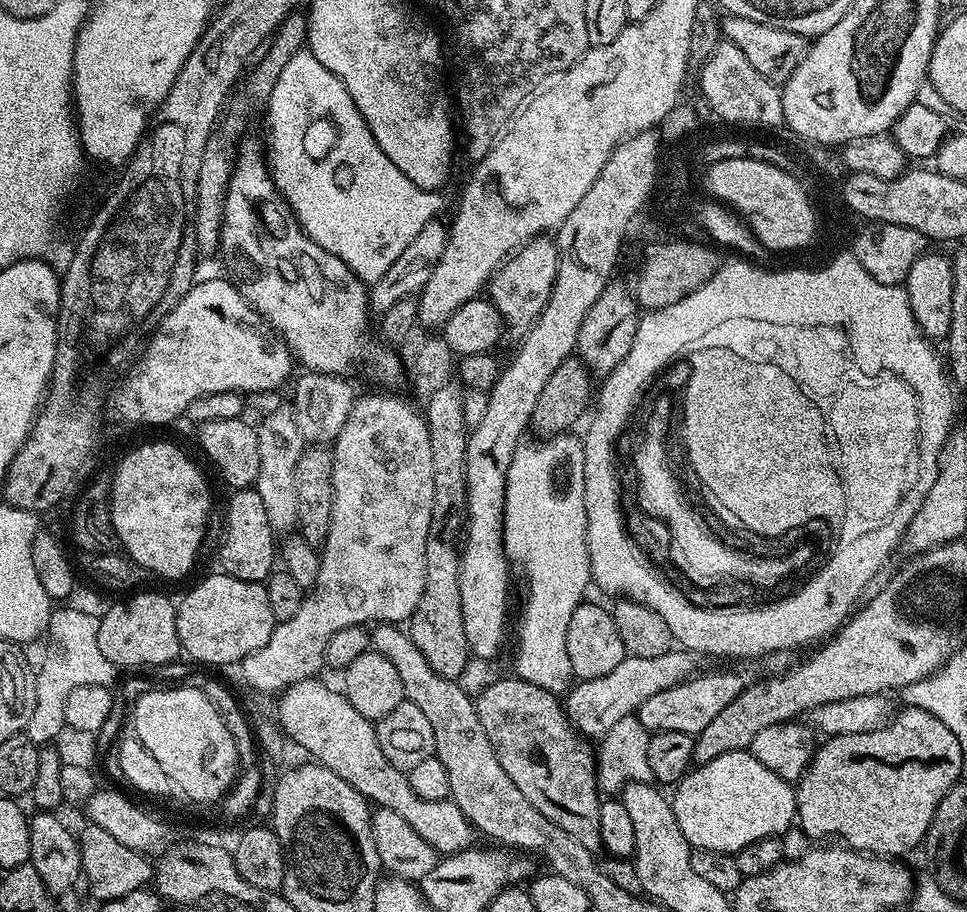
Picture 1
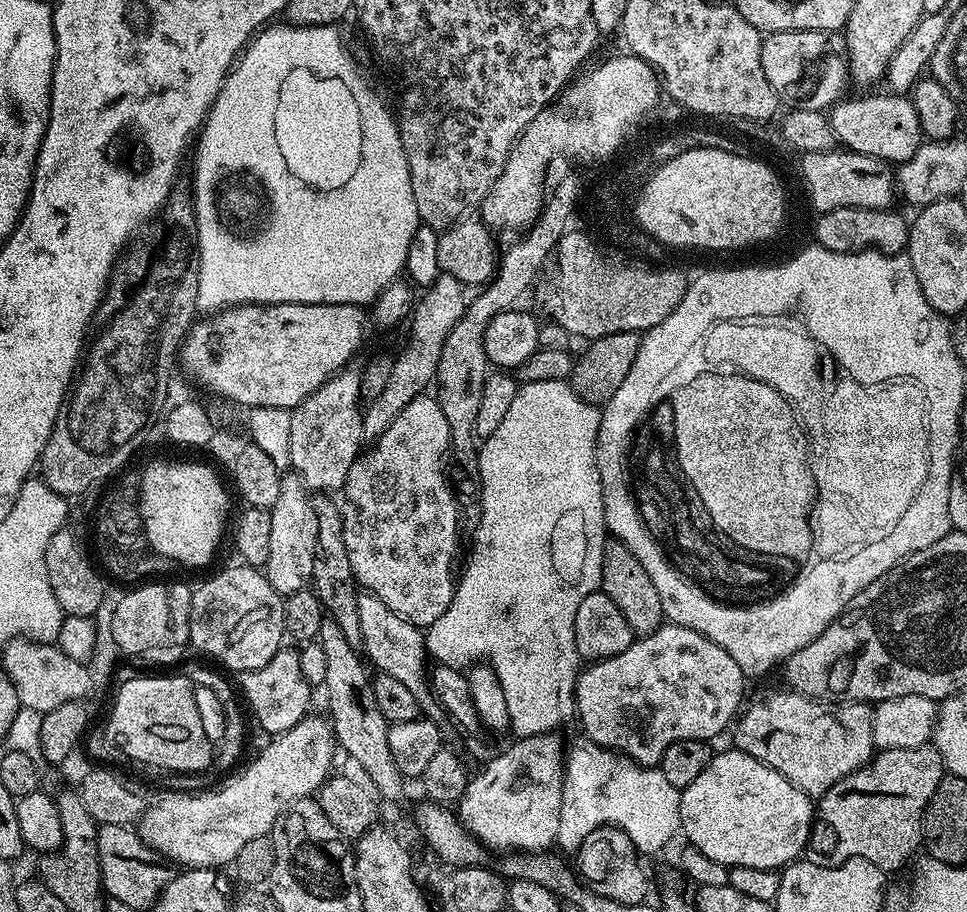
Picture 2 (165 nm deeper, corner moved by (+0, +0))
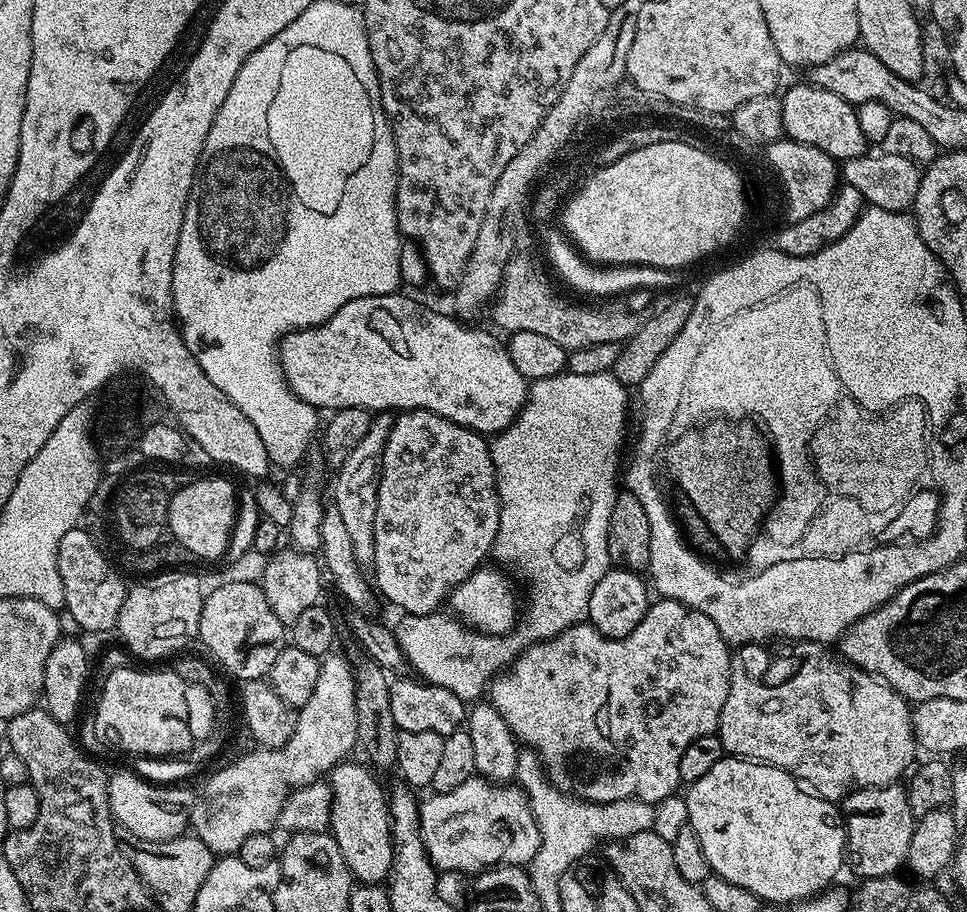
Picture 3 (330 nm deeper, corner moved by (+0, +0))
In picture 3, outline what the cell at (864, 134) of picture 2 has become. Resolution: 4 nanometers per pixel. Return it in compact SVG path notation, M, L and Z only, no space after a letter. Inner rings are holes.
M803 83L786 89L780 96L784 136L806 146L818 146L818 150L830 154L837 162L858 158L867 153L870 143L863 136L854 105L838 98L838 94L830 94L830 90L822 90L814 83Z

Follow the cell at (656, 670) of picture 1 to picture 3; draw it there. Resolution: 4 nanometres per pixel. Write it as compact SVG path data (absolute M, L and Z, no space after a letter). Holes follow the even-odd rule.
M477 774L462 786L449 792L438 792L429 795L428 801L420 804L420 833L426 846L426 854L430 862L440 872L460 871L465 874L479 874L486 868L494 868L498 864L531 864L534 854L538 854L540 831L534 818L534 810L530 808L528 795L512 782L493 782Z

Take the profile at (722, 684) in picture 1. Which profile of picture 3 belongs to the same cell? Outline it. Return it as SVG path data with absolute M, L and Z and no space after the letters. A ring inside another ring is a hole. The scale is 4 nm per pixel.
M660 598L655 602L649 603L648 612L642 618L642 622L638 622L638 626L634 626L634 630L630 630L630 634L626 634L622 638L606 638L593 624L585 622L572 625L568 629L562 630L562 632L558 633L552 640L540 640L536 644L531 644L531 646L525 648L507 668L493 676L491 684L487 685L486 696L490 703L498 710L498 714L502 714L502 718L506 720L506 726L516 735L517 741L519 741L521 745L527 746L539 756L540 763L544 766L544 775L548 783L553 784L558 791L566 792L569 796L577 796L580 800L588 800L592 804L609 804L615 800L645 800L647 804L656 806L659 805L659 800L666 799L675 788L679 789L681 787L678 764L682 762L682 753L686 750L686 746L690 746L690 742L694 742L694 738L713 735L713 733L719 729L722 706L726 702L726 694L730 690L731 681L732 652L730 651L730 645L722 638L722 634L718 634L718 626L714 626L714 622L710 622L710 618L706 614L698 614L698 610L694 610L682 602L674 602L673 600Z

